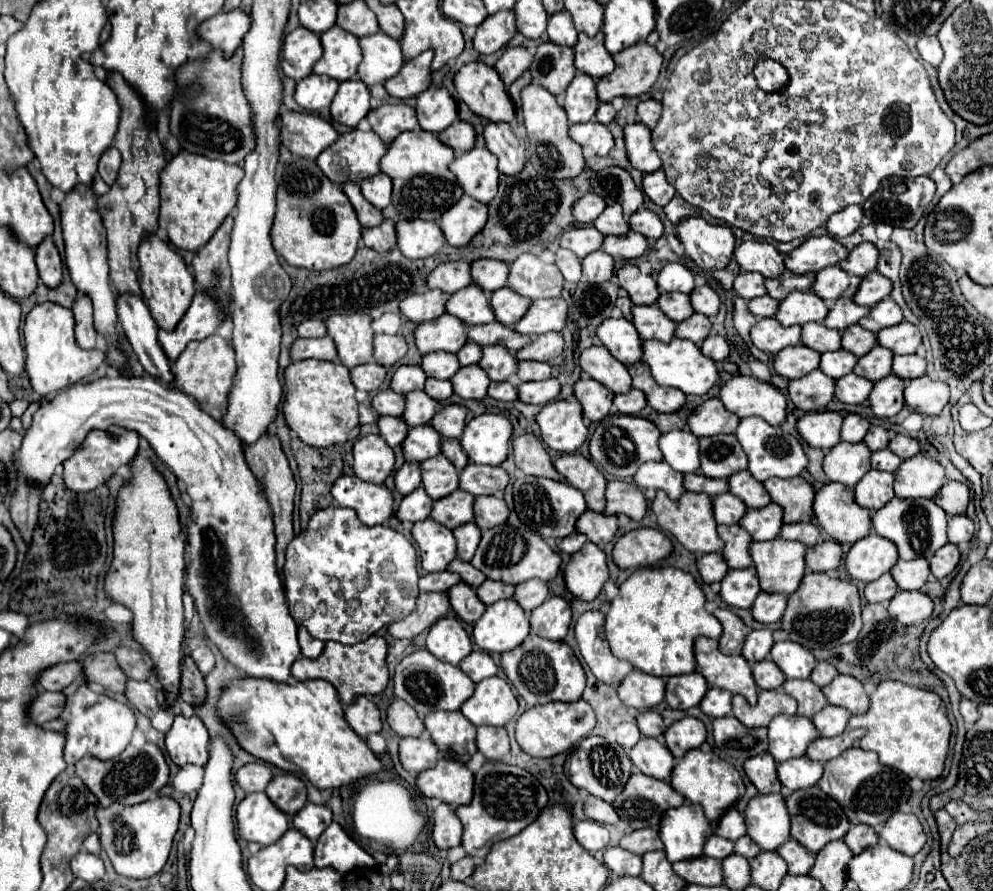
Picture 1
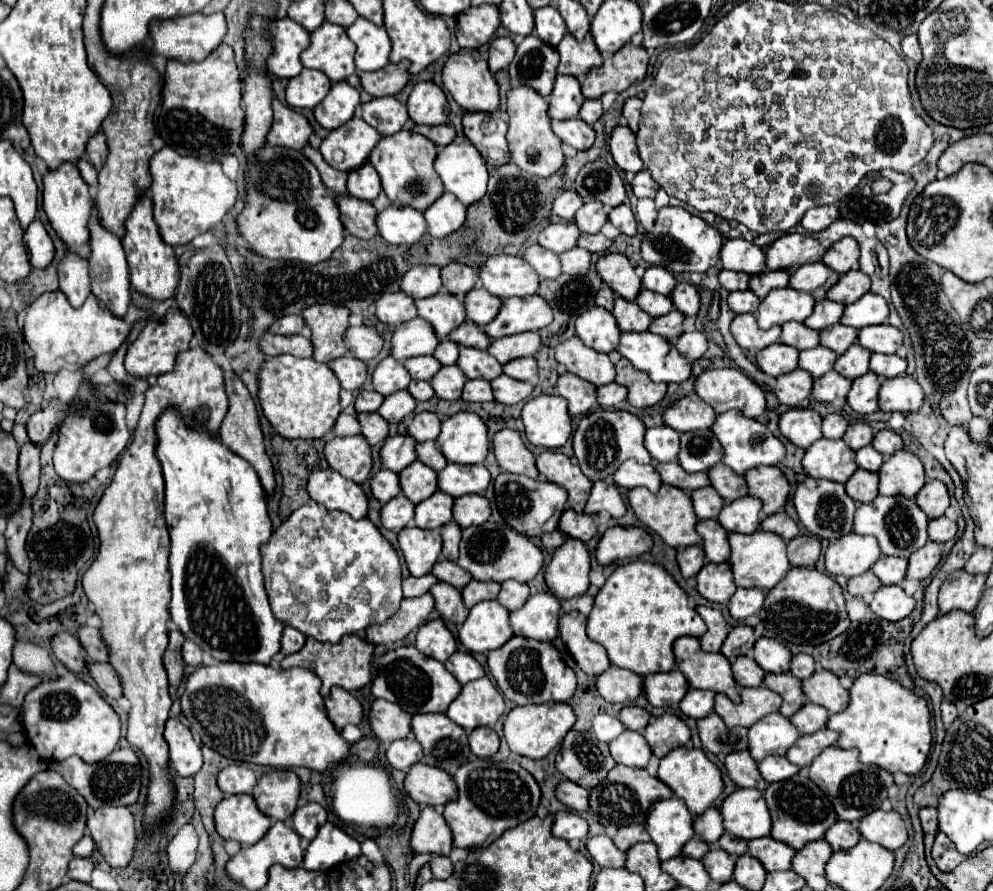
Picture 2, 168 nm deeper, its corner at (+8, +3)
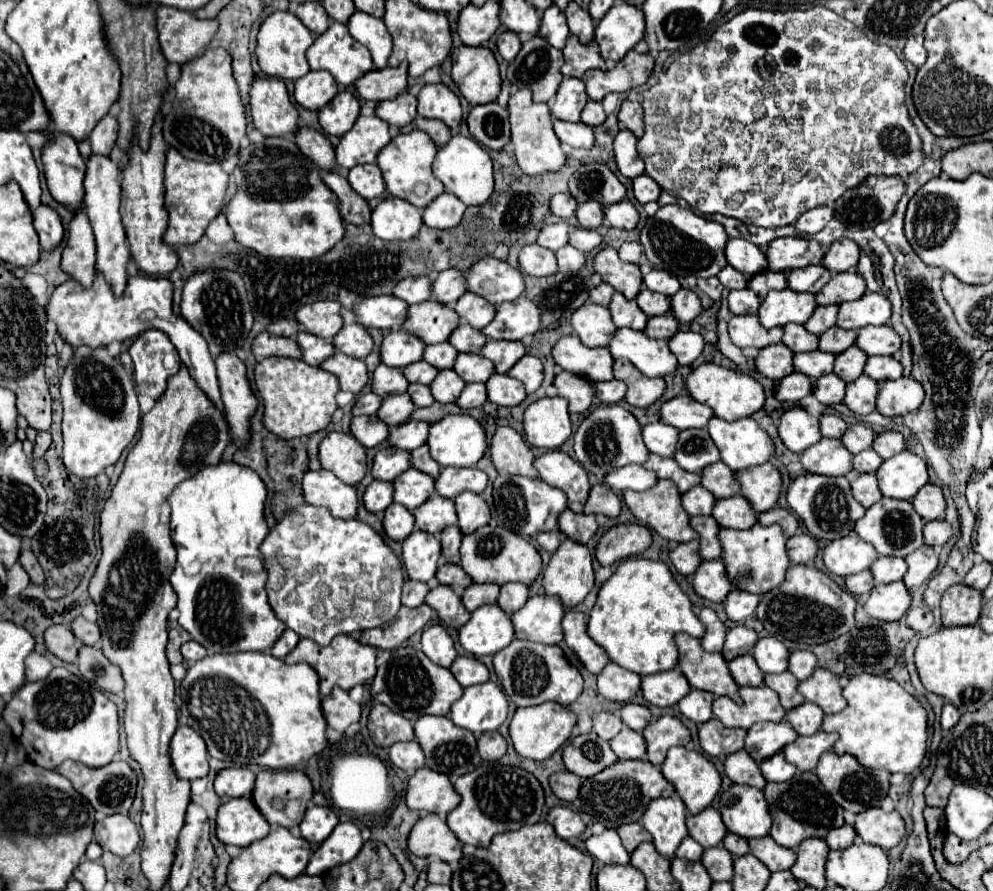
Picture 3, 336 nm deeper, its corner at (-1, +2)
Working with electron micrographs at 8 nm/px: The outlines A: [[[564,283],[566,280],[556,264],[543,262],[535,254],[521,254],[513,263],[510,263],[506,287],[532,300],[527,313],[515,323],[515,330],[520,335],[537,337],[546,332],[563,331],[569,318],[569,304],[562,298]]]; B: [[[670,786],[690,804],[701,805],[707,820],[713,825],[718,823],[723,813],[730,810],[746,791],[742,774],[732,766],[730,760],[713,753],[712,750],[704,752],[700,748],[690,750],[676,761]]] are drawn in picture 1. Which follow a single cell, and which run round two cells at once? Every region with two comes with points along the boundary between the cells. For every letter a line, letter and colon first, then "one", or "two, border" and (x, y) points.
A: two, border (561, 297), (537, 298), (532, 301)
B: one

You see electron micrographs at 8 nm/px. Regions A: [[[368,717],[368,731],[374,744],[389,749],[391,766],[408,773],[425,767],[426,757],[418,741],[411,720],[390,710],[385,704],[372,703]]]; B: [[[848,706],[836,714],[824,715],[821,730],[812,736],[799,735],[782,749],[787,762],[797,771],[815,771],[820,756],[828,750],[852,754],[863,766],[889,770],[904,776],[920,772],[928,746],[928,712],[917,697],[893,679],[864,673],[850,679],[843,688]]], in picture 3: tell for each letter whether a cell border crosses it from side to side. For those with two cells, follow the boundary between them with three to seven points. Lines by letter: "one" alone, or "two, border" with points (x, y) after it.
A: two, border (414, 740), (396, 741), (389, 749)
B: two, border (821, 729), (829, 732), (833, 731), (838, 736), (832, 746), (833, 749)

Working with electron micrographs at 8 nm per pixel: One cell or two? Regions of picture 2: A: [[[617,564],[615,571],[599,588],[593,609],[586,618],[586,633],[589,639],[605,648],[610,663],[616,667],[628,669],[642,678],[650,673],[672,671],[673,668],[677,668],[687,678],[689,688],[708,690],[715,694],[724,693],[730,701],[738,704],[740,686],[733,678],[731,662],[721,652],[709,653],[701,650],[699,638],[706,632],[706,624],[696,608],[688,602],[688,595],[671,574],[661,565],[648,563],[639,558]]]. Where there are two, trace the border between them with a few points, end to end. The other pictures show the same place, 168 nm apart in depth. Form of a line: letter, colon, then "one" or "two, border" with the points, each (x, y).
A: two, border (698, 638), (691, 635), (683, 635), (673, 642), (671, 647), (676, 667)

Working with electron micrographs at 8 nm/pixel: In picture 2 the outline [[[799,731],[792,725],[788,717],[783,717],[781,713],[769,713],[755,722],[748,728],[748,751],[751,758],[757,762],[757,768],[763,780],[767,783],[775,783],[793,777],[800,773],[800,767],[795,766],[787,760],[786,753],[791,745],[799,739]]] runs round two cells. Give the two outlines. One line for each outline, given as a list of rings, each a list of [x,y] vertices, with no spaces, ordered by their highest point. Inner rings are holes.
[[[778,712],[769,713],[748,728],[748,751],[756,762],[767,756],[786,756],[799,736],[788,717]]]
[[[767,756],[757,762],[757,768],[763,780],[775,783],[793,777],[800,773],[800,767],[790,763],[786,756]]]

